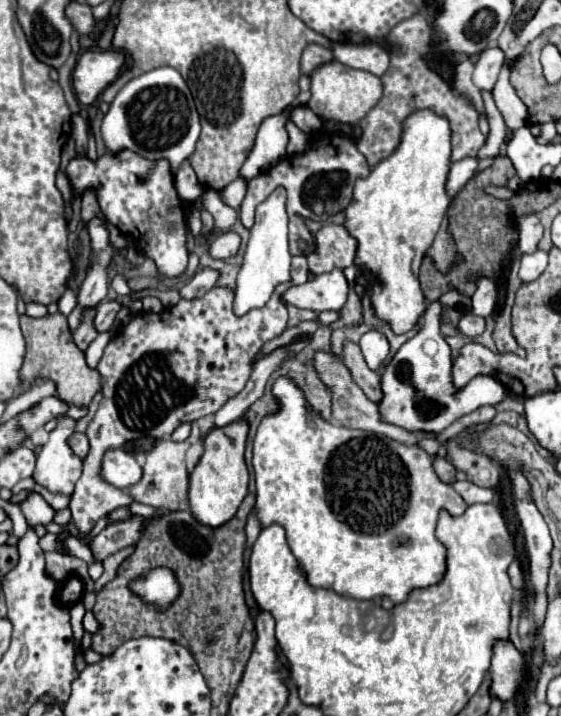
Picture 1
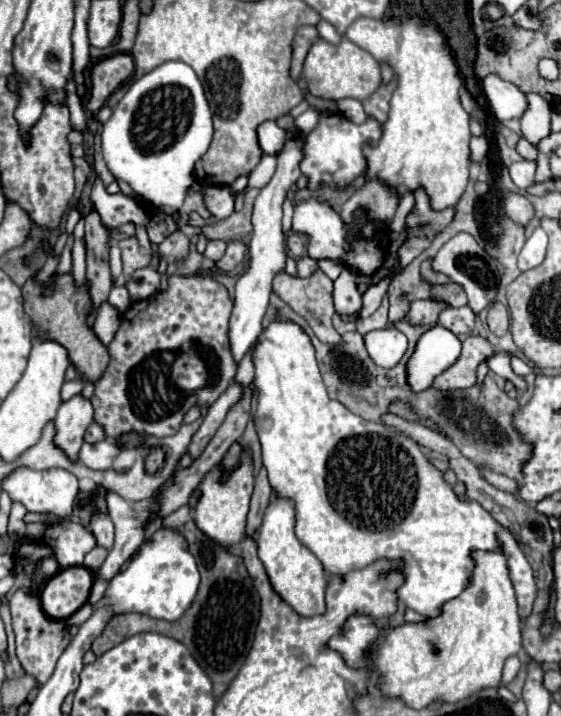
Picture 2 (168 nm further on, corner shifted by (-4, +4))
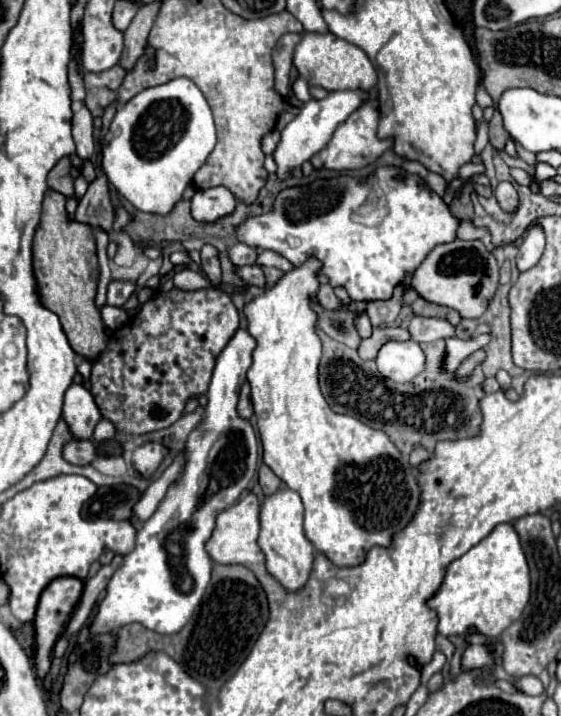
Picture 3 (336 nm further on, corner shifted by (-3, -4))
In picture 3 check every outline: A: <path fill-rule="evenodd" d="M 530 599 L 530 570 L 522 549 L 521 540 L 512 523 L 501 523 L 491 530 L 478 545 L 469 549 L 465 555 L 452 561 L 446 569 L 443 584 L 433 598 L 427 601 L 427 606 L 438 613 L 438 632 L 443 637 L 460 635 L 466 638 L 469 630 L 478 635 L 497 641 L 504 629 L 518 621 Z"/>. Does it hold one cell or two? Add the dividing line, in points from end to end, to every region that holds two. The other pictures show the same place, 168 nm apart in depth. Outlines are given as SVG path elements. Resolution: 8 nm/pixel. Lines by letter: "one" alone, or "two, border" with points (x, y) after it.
A: one

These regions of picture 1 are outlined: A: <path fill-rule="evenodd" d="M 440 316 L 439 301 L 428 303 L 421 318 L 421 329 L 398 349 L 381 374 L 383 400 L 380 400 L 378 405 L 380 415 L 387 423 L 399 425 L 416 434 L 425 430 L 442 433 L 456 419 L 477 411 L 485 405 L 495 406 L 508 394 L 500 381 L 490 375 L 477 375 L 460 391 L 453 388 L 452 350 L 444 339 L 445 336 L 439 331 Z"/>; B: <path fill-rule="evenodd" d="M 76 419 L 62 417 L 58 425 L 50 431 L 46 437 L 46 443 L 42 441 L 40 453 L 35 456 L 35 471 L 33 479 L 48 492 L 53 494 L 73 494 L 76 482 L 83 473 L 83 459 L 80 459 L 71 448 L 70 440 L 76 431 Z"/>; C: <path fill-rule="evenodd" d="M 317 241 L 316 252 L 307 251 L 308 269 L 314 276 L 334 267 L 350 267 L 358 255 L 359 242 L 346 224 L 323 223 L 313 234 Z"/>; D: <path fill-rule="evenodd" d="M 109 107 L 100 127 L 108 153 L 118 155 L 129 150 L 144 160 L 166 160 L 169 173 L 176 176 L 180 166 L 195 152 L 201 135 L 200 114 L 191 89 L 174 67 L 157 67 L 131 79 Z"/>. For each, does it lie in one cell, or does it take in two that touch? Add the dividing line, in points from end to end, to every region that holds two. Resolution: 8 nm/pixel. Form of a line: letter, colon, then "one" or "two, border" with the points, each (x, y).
A: one
B: one
C: one
D: one

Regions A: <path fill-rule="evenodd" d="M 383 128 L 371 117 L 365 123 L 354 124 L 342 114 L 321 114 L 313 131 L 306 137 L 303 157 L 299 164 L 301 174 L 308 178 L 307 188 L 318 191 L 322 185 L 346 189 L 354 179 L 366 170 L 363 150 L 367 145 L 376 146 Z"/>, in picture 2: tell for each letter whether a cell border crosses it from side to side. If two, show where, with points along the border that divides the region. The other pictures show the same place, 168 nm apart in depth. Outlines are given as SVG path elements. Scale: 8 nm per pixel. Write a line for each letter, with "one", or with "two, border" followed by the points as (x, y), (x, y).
A: one

